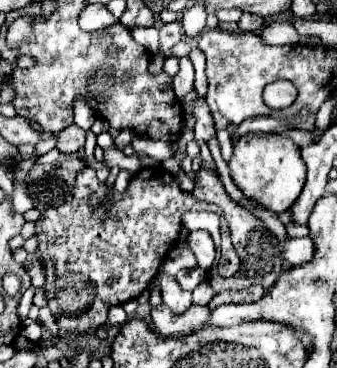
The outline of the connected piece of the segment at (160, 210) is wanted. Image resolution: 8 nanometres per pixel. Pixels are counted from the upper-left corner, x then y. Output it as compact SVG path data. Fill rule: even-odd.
M161 165L137 171L137 173L131 177L129 187L127 187L125 193L113 193L113 205L111 205L109 211L105 211L105 205L103 205L105 197L107 197L107 187L105 183L98 180L94 169L91 169L91 167L85 167L85 169L77 175L77 185L75 185L75 191L73 191L71 199L67 199L67 201L65 201L61 207L57 207L57 209L47 209L47 211L43 211L43 217L37 221L37 237L39 237L41 255L45 253L45 247L47 247L47 245L55 245L55 243L51 243L53 237L59 237L59 235L65 235L65 237L67 237L67 253L61 253L61 261L43 261L43 263L45 263L45 271L47 271L45 291L47 291L47 297L49 297L49 307L51 307L51 313L53 313L53 317L55 317L55 323L57 323L57 327L59 327L61 331L69 331L69 333L87 333L89 329L97 329L97 327L105 325L105 321L107 321L107 311L109 311L111 305L121 305L121 303L125 303L125 301L129 301L129 299L139 297L141 291L145 291L145 289L149 287L149 283L153 281L153 277L159 273L159 267L161 267L161 263L165 261L165 257L169 255L169 251L179 243L181 215L183 215L185 211L215 211L215 213L221 215L221 207L217 207L217 205L213 205L213 203L197 201L197 199L193 199L191 193L181 191L179 185L177 185L177 181L175 181L175 177L173 177L167 169L163 169ZM94 192L98 193L101 201L101 205L99 205L99 209L97 210L94 210L94 208L89 204L89 197Z

